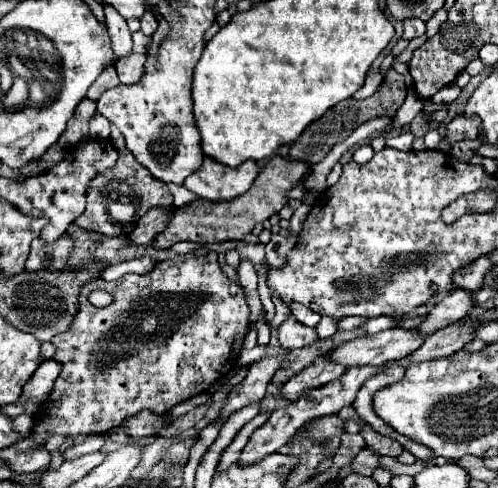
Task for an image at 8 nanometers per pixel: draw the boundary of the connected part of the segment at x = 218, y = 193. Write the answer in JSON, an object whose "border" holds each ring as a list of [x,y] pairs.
{"border":[[[205,158],[199,172],[187,176],[183,186],[205,200],[233,200],[251,188],[257,172],[253,160],[245,160],[239,168],[227,168],[217,160]]]}

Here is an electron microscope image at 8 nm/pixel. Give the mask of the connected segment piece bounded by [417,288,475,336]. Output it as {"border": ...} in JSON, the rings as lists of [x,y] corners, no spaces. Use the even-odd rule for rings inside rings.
{"border":[[[463,288],[451,290],[435,308],[429,312],[427,320],[417,328],[423,334],[431,334],[439,328],[445,328],[469,314],[469,310],[475,306],[473,302],[473,292],[463,292]]]}

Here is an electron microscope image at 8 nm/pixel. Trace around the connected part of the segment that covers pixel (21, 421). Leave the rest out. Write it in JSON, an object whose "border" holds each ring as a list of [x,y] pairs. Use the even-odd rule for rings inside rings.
{"border":[[[21,414],[14,419],[13,428],[19,434],[19,440],[24,440],[28,437],[33,426],[34,419],[27,414]]]}

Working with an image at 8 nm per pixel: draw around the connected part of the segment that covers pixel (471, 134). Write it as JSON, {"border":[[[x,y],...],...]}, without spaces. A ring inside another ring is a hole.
{"border":[[[455,116],[449,124],[447,124],[447,140],[439,144],[441,150],[447,150],[449,146],[453,146],[459,140],[475,140],[479,134],[479,118],[477,116]]]}

